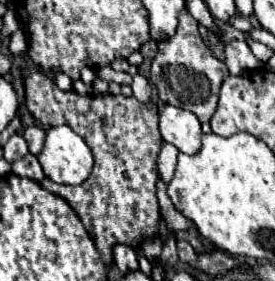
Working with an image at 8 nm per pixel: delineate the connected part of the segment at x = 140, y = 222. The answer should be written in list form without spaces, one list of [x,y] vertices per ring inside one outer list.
[[[33,69],[23,79],[25,103],[37,123],[43,127],[69,125],[91,147],[95,165],[91,175],[81,185],[45,183],[45,187],[63,197],[79,215],[91,239],[95,241],[101,259],[111,265],[113,245],[123,243],[139,247],[147,237],[157,237],[159,203],[155,197],[157,155],[161,151],[161,133],[157,127],[157,107],[143,105],[135,97],[125,95],[79,95],[61,91],[51,77]]]

